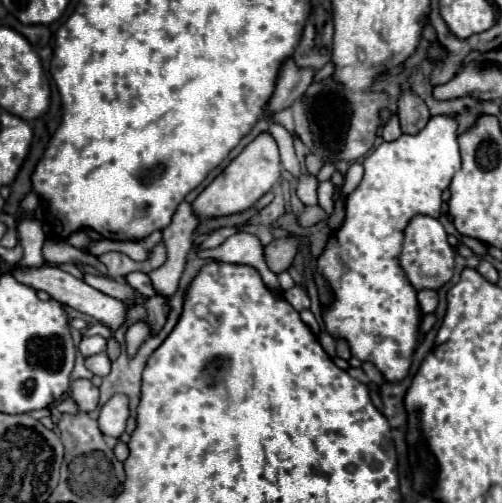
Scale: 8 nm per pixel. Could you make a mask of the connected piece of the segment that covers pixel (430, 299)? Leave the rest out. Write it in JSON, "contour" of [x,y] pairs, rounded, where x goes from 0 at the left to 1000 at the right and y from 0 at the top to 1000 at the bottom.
{"contour":[[[839,577],[831,584],[839,624],[863,624],[871,612],[871,581],[867,577]]]}

